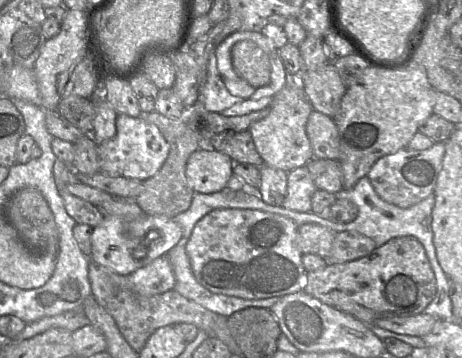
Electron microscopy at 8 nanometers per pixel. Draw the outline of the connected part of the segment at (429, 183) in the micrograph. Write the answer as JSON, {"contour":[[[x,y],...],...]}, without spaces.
{"contour":[[[435,142],[425,150],[400,149],[379,158],[371,166],[367,176],[381,199],[398,207],[408,208],[433,193],[444,154],[444,142]]]}

